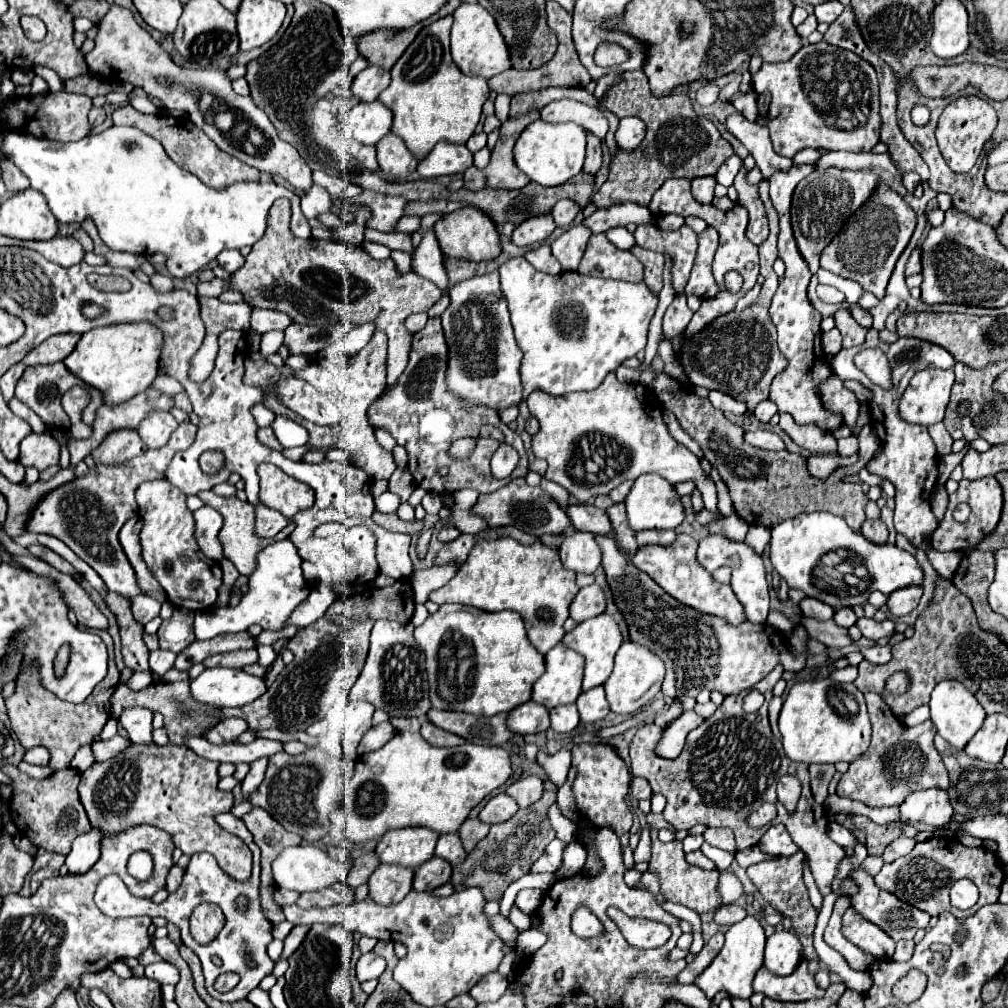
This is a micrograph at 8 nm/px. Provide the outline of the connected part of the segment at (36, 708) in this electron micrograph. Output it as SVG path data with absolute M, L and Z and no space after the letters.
M91 629L93 633L97 633L107 649L109 649L109 671L105 675L105 681L97 683L91 697L87 697L83 703L79 705L73 705L69 701L63 701L63 699L57 699L55 693L47 691L41 683L41 675L39 675L39 667L35 663L29 663L29 665L23 665L17 679L15 679L15 693L5 699L5 705L7 705L7 715L9 715L9 721L11 721L11 729L15 731L17 739L21 741L21 745L25 749L33 749L33 747L45 747L51 755L51 761L49 761L49 767L53 771L57 769L63 769L63 767L69 767L75 751L83 745L89 745L95 737L99 737L103 725L107 723L107 719L111 717L111 695L119 683L119 669L115 667L115 661L113 661L113 641L109 637L107 631L101 631L101 629Z

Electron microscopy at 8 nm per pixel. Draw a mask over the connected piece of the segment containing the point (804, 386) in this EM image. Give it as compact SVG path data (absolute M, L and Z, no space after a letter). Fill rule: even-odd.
M793 165L785 173L775 173L769 181L771 183L771 201L773 201L773 205L779 213L779 225L781 225L779 257L783 259L783 263L787 267L785 277L781 279L779 289L777 289L777 293L773 297L773 303L769 307L771 321L777 327L777 335L779 335L777 345L779 345L781 355L787 359L787 367L781 373L775 375L775 379L771 383L769 399L777 405L779 413L795 415L797 423L815 423L823 431L835 431L837 427L843 425L843 415L825 409L825 405L821 401L821 395L819 395L819 385L825 383L833 373L831 373L831 367L827 363L825 353L821 353L821 329L819 329L821 315L811 307L811 303L807 299L807 285L809 285L809 279L811 279L811 271L809 271L807 261L803 259L803 255L797 249L790 221L793 189L811 171L813 171L813 165ZM815 347L819 351L817 361L815 361Z

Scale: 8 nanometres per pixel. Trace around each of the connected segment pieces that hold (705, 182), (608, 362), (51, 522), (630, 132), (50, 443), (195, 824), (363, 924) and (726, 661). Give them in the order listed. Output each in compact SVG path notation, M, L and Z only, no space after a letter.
M697 177L691 181L691 191L693 197L699 203L711 203L713 201L713 189L715 189L717 181L713 177Z
M513 257L499 267L501 291L507 297L515 339L523 351L521 379L525 397L531 389L543 389L551 395L565 395L571 391L595 389L609 371L615 371L625 359L637 355L647 345L649 321L657 307L657 295L645 285L645 281L627 283L613 279L587 277L577 271L563 271L559 275L547 275L537 271L525 257Z
M189 421L181 423L177 431L171 435L167 447L159 451L147 451L141 457L135 457L119 467L103 467L97 465L97 471L89 471L87 477L79 477L47 495L43 503L39 503L39 509L35 509L35 515L31 515L31 525L27 525L27 531L33 533L47 533L57 539L61 539L65 545L69 545L85 563L89 563L105 581L109 591L115 591L123 597L139 595L139 587L135 583L135 573L131 571L131 565L127 563L127 557L123 555L123 547L119 543L119 529L123 523L137 513L137 501L135 491L145 481L165 479L165 471L175 455L175 451L187 449L195 439L197 427Z
M625 117L619 123L619 129L615 131L617 145L623 151L633 151L645 137L645 123L635 117Z
M47 431L43 435L31 433L21 441L19 463L23 467L35 467L37 471L45 471L51 465L59 463L59 441Z
M131 743L109 761L93 763L81 773L79 795L89 815L91 827L103 833L103 839L131 829L133 825L155 825L169 831L175 847L185 855L199 851L211 853L219 867L237 881L251 875L251 851L235 835L215 823L215 815L231 811L233 795L217 789L217 763L195 755L186 746L168 743L159 746Z
M467 887L451 897L437 899L431 893L411 891L397 905L377 905L369 897L347 905L345 909L301 909L297 905L283 905L285 919L293 925L313 923L341 923L349 931L369 935L369 931L387 931L391 941L407 945L407 955L399 959L393 977L395 981L423 1007L445 1005L449 999L467 993L483 975L497 971L503 959L503 941L489 929L483 915L485 897L479 887Z
M595 535L595 541L601 547L601 565L613 591L615 605L627 623L631 641L659 655L667 667L661 689L665 697L695 697L701 689L721 691L723 695L741 693L743 689L751 689L755 683L759 683L779 663L785 667L785 671L795 673L805 667L805 655L793 657L785 647L785 641L781 655L781 635L771 625L741 623L735 627L725 619L683 607L677 599L671 599L671 595L667 595L655 581L651 581L647 573L631 565L611 537Z

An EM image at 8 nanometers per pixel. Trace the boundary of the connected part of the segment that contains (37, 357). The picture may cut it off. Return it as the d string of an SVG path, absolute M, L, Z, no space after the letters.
M53 335L51 339L43 341L41 345L37 345L31 353L25 355L23 365L25 367L35 367L35 365L49 365L49 363L57 363L63 361L77 345L81 335Z

